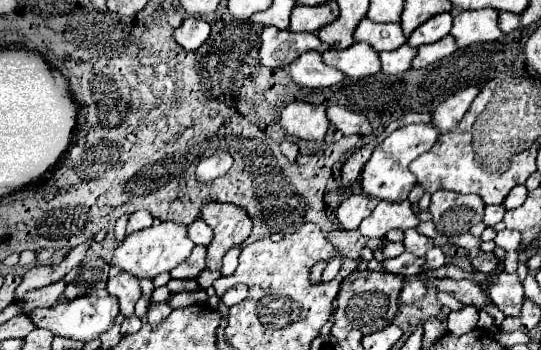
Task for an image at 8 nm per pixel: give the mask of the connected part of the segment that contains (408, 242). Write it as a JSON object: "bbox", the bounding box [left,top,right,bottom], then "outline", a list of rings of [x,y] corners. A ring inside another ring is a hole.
{"bbox":[404,229,434,257],"outline":[[[416,229],[404,231],[404,245],[406,245],[406,251],[408,251],[408,253],[414,253],[414,255],[418,255],[418,257],[422,257],[428,249],[434,247],[432,239],[420,235]]]}

